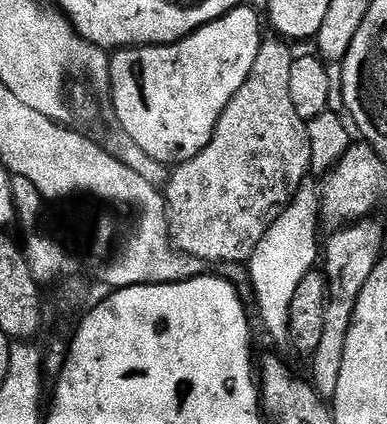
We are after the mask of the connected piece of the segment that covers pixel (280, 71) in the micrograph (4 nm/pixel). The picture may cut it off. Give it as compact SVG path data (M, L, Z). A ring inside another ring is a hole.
M273 36L270 42L269 39L262 41L261 47L259 48L259 56L255 56L255 64L251 67L251 76L247 76L243 88L239 88L239 92L235 92L231 104L227 104L223 116L219 116L219 124L215 128L215 132L211 136L207 148L203 148L203 152L199 152L199 156L195 156L189 162L182 162L180 166L176 167L169 175L168 185L164 187L163 193L167 207L169 237L172 238L173 244L177 249L191 256L199 256L206 264L213 264L213 262L248 263L249 257L255 252L259 240L263 240L263 236L267 232L269 225L292 202L294 192L301 187L301 183L306 181L307 175L310 173L312 158L311 140L308 139L308 128L305 121L299 116L299 112L295 112L295 104L291 104L291 68L293 67L295 54L294 51L289 51L289 46L290 43L288 41L282 40L277 36Z

